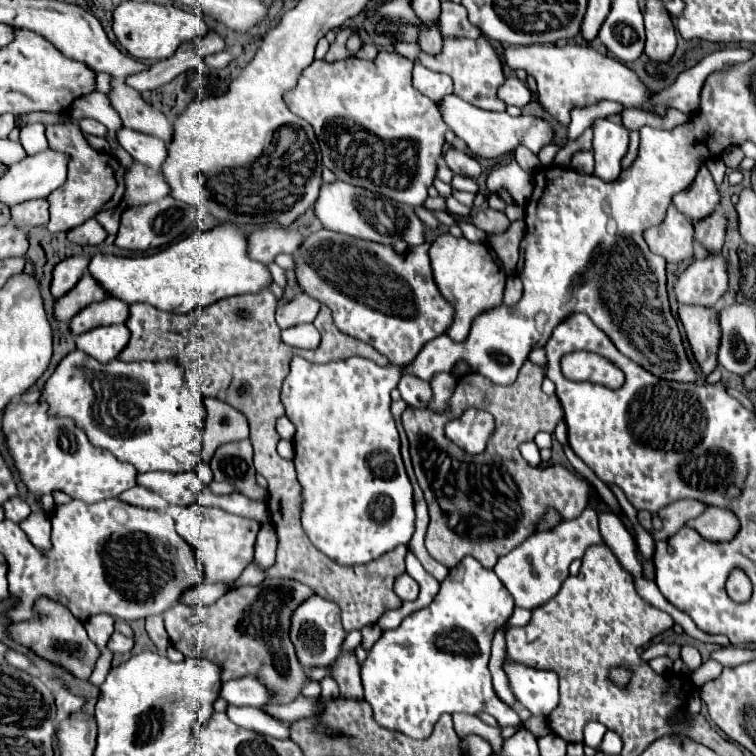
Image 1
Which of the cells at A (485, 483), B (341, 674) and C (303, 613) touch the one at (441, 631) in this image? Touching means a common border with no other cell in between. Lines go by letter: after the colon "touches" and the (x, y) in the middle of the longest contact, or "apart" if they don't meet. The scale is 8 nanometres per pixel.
A: touches (475, 559)
B: touches (360, 681)
C: apart

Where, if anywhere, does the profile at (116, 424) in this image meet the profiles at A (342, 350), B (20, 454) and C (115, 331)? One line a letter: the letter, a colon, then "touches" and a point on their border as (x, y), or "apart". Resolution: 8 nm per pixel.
A: touches (156, 360)
B: touches (87, 436)
C: touches (94, 357)

